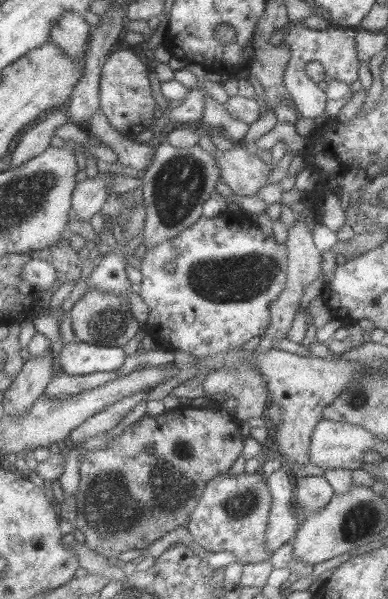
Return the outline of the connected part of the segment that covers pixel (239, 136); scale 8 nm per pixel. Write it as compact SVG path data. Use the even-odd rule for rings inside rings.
M206 95L205 102L203 102L203 114L200 120L220 136L222 135L225 140L232 143L241 143L249 126L233 119L223 104L218 104L208 95Z

